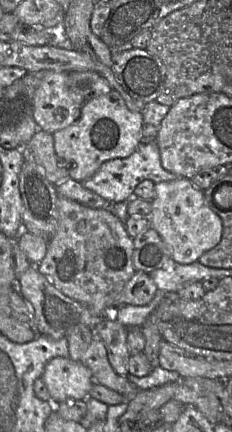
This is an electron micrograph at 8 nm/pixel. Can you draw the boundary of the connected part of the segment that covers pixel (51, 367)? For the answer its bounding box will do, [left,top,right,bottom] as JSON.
[41,357,94,404]

